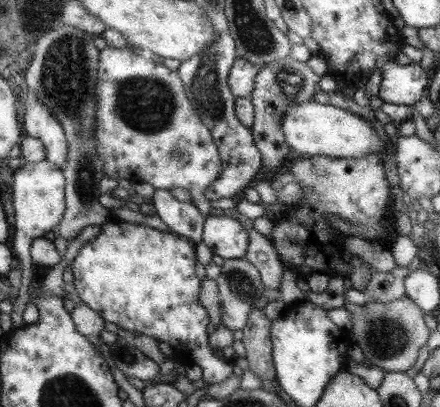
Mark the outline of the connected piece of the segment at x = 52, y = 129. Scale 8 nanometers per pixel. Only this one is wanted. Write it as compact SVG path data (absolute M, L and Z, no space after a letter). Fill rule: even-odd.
M32 97L26 104L24 114L24 128L28 137L40 140L46 150L45 160L62 170L69 150L60 122L50 114L46 105Z

